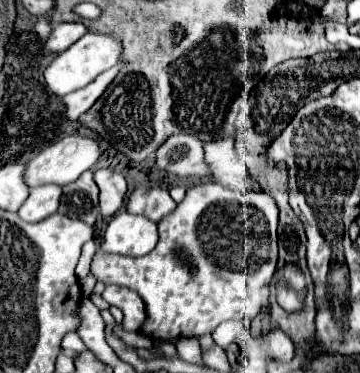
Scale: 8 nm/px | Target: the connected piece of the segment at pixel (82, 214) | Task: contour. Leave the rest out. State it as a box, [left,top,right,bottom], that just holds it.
[59,172,99,226]

